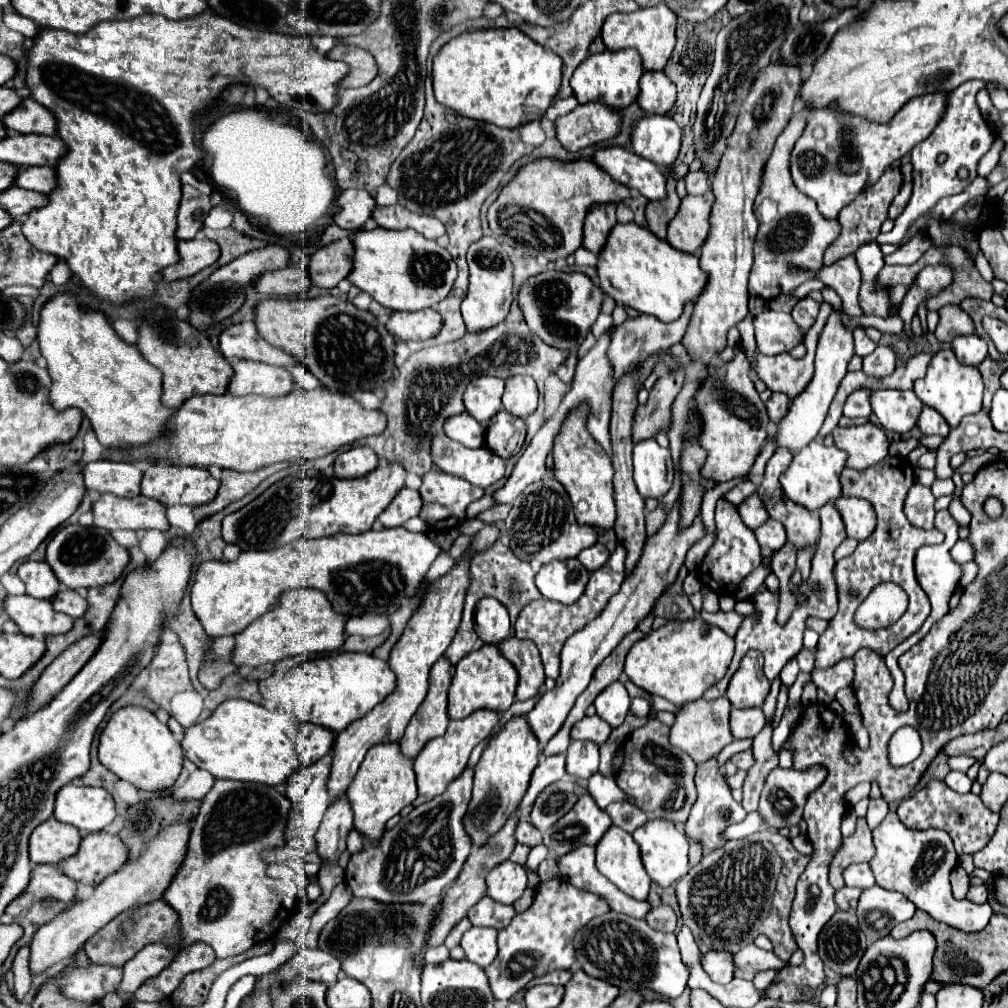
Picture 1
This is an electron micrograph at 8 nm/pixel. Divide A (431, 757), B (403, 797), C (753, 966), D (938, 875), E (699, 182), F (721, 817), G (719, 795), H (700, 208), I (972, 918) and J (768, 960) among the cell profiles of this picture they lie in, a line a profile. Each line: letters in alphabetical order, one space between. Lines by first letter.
A
B
C J
D I
E
F G
H

